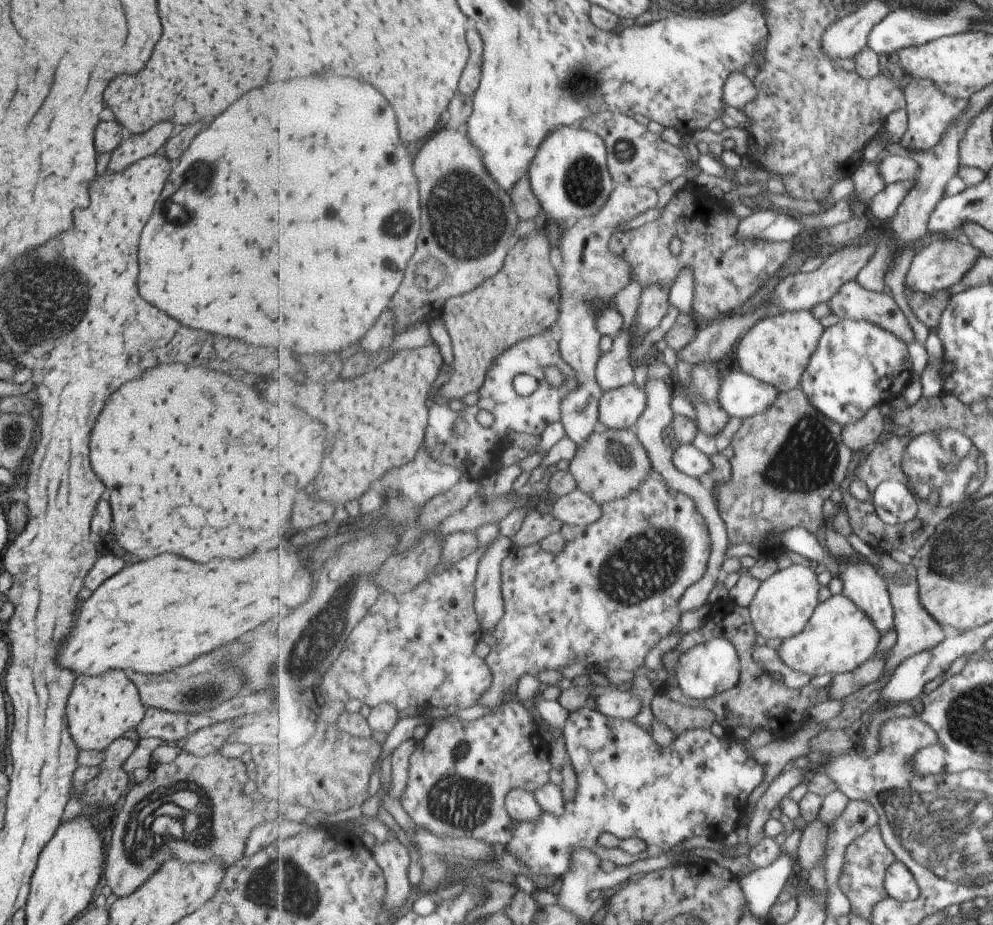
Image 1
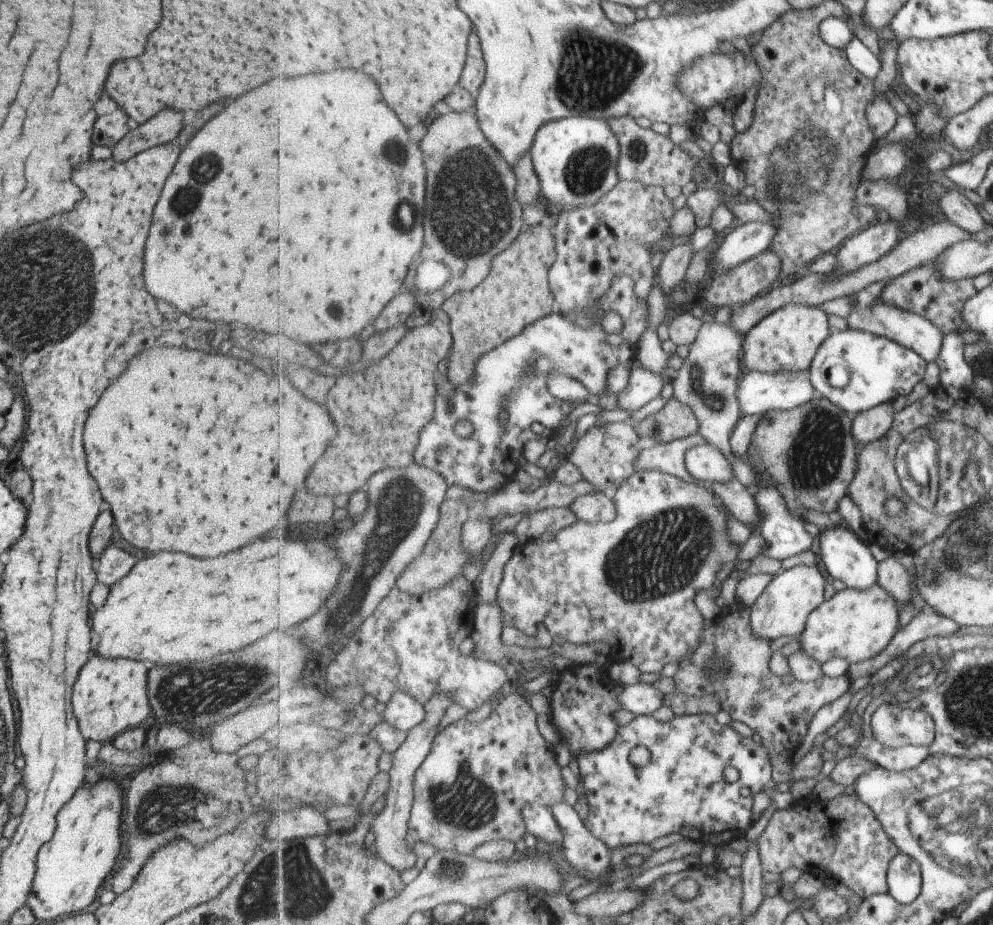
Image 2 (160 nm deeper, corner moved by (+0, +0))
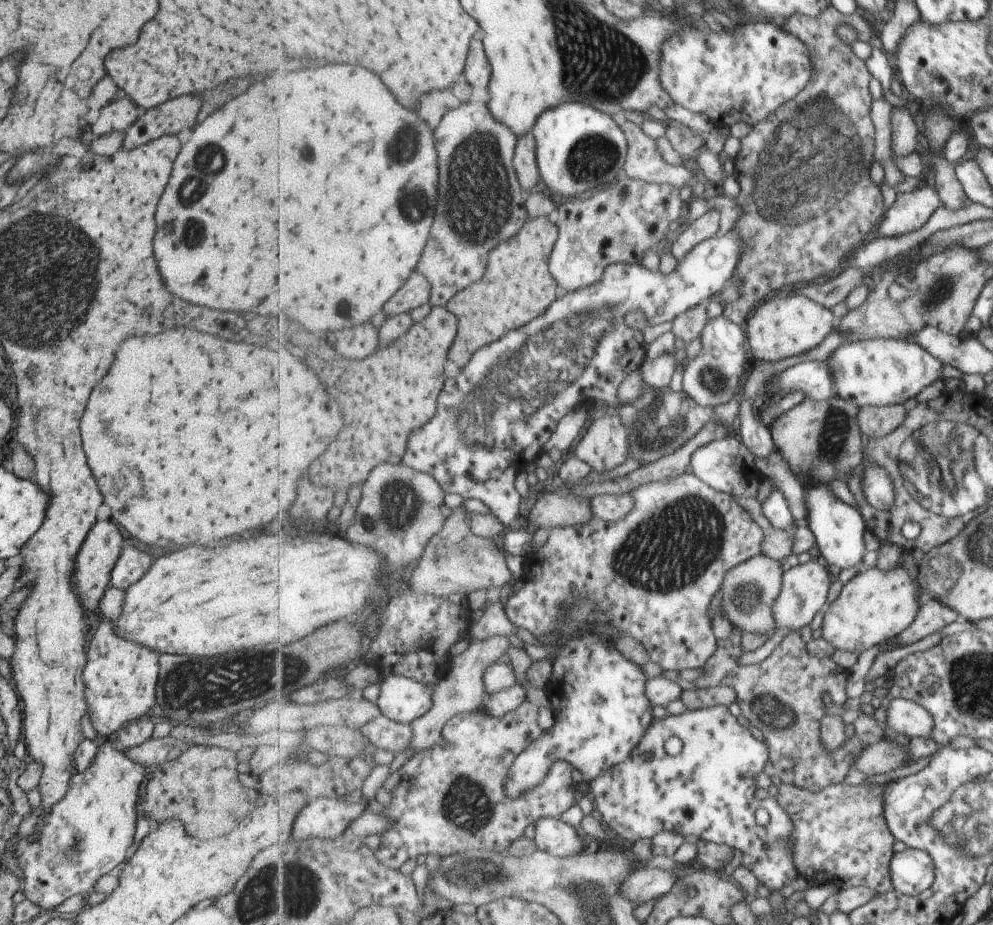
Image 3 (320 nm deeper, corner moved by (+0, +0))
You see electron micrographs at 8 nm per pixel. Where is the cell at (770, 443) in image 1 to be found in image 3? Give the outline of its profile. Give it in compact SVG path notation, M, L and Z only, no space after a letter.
M839 395L822 401L807 398L769 426L775 446L781 449L789 461L792 473L799 477L805 488L817 481L826 485L835 478L845 478L846 481L849 472L861 464L863 438L859 413L858 405Z

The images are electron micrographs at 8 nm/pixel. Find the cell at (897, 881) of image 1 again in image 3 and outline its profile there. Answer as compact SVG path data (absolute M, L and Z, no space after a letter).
M907 847L896 852L890 864L894 888L909 896L931 888L936 879L934 860L931 853L923 849Z

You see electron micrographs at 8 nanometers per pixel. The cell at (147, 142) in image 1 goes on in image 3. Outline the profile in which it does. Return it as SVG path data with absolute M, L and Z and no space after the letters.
M199 96L173 97L148 108L125 130L122 148L137 148L161 135L175 135L181 130L193 128L199 108Z

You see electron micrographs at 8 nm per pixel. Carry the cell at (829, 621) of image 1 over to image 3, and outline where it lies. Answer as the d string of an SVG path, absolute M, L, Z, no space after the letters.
M899 565L890 571L878 566L864 568L845 585L839 598L832 603L823 618L822 636L836 649L860 654L907 630L919 614L919 580Z

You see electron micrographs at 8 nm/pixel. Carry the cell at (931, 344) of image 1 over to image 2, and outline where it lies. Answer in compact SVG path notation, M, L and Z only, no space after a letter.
M951 331L943 335L937 360L940 370L938 386L952 386L957 390L972 387L975 370L963 361L963 346L959 332Z

